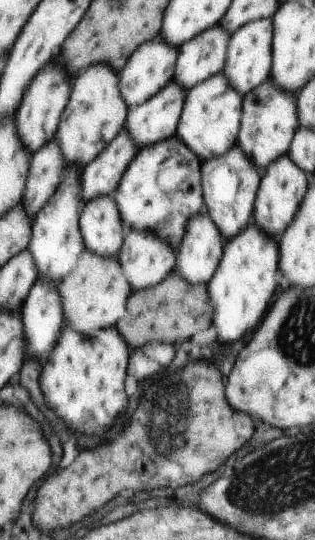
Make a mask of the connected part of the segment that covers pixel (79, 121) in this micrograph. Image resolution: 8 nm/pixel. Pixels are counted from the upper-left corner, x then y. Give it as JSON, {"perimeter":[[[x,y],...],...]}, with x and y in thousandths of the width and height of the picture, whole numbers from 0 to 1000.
{"perimeter":[[[308,117],[238,143],[229,180],[178,250],[216,309],[273,311],[400,235],[413,196],[384,176],[381,154],[381,135],[346,117]]]}

